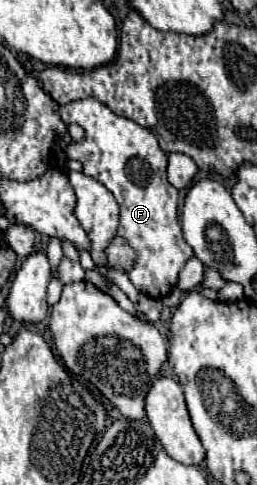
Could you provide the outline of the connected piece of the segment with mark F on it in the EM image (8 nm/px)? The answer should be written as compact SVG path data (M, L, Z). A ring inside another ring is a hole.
M82 99L68 103L60 109L60 117L66 125L76 123L84 129L86 137L84 141L70 141L64 149L64 153L70 159L76 159L82 163L82 173L100 181L118 201L120 205L120 227L118 235L126 239L126 243L134 249L136 261L134 265L126 271L128 279L134 283L134 287L152 299L164 299L178 283L178 273L186 265L188 259L192 259L192 249L184 243L182 239L182 227L178 221L178 189L170 185L166 179L166 165L168 165L168 155L160 149L158 139L146 129L140 127L138 123L114 115L106 105L98 103L96 99Z

